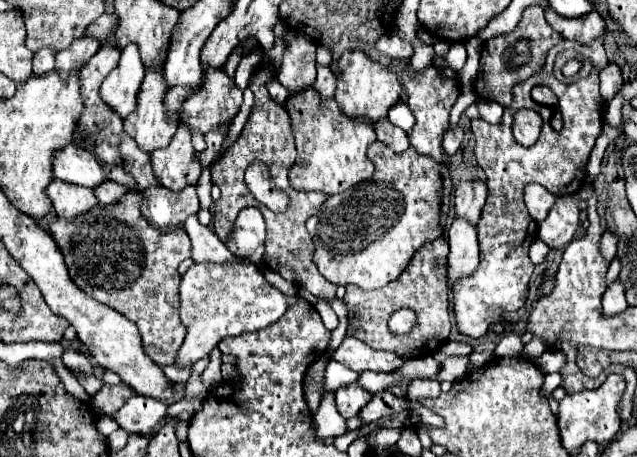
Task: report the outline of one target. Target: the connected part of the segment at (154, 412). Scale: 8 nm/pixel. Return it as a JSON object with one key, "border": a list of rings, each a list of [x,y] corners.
{"border":[[[133,395],[115,413],[115,421],[121,429],[125,429],[129,433],[144,434],[151,431],[163,419],[167,419],[166,424],[175,423],[177,439],[187,441],[187,425],[178,422],[177,417],[168,416],[165,411],[167,411],[167,405],[157,401],[157,399],[149,399],[149,397],[143,397],[143,395]]]}

